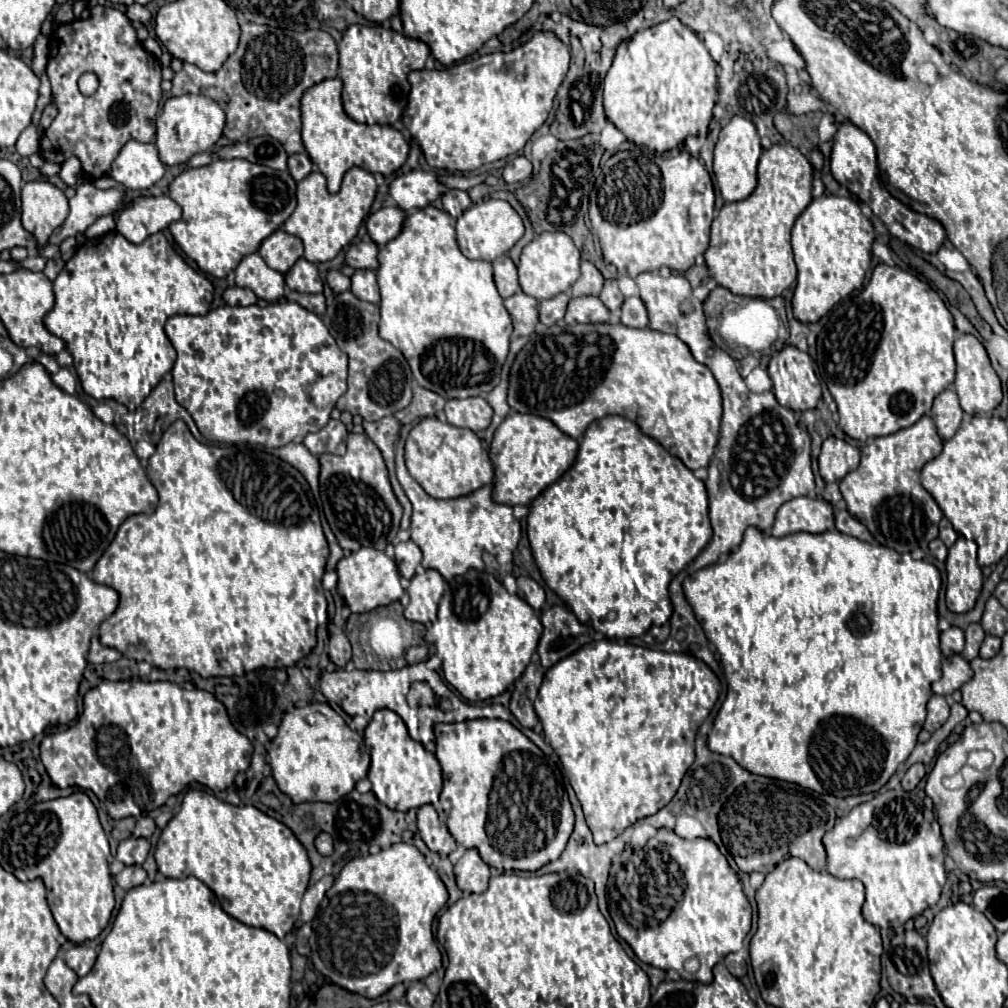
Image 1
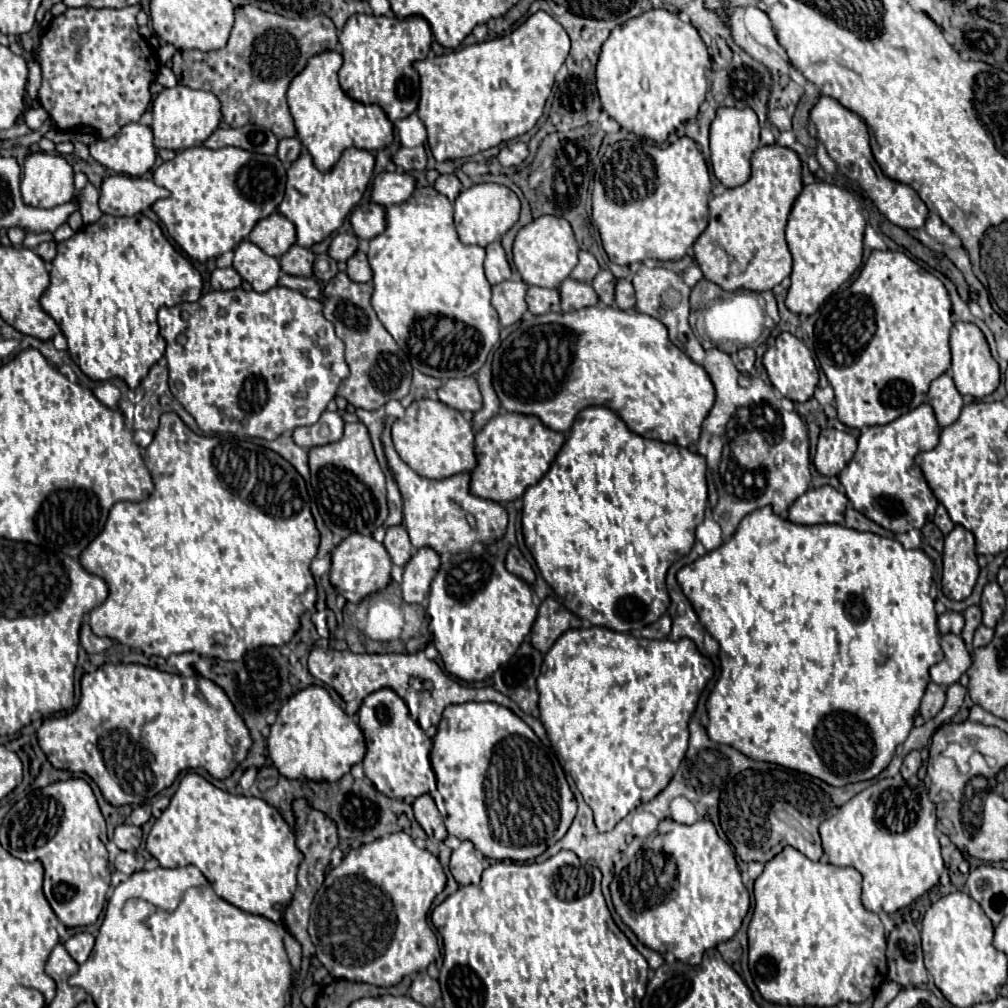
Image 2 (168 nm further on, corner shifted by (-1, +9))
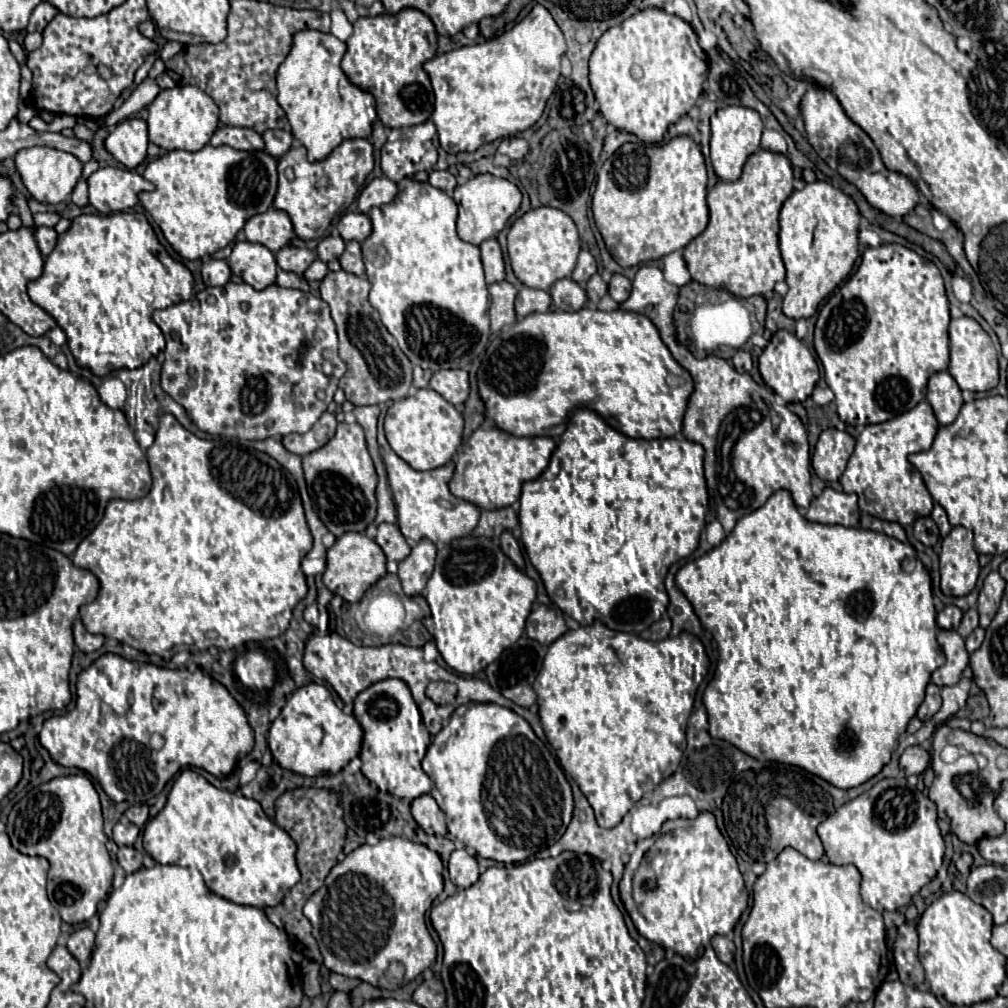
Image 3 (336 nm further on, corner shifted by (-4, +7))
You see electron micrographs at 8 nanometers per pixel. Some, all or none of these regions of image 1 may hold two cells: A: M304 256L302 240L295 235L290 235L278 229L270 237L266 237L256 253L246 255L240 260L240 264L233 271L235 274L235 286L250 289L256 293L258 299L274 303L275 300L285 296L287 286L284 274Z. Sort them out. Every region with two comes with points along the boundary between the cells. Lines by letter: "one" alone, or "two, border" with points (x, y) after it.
A: two, border (256, 252), (272, 268), (283, 274)

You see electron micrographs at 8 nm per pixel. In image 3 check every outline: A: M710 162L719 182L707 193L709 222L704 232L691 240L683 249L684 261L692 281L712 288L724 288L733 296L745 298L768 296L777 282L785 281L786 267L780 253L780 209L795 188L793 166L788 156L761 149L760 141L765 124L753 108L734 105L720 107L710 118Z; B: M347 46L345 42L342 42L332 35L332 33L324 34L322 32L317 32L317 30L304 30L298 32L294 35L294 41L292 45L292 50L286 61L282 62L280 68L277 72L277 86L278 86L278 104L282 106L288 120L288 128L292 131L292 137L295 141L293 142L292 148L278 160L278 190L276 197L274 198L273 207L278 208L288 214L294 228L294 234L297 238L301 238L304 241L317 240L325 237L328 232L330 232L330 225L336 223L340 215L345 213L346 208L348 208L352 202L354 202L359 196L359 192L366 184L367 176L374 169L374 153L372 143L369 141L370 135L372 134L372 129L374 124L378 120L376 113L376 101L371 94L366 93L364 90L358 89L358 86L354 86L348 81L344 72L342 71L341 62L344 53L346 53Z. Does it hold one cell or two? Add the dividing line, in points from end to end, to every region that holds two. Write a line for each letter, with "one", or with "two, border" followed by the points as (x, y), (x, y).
A: two, border (761, 149), (755, 151), (745, 161), (741, 174), (736, 179), (719, 181)
B: two, border (368, 139), (345, 139), (319, 161), (310, 161), (305, 148), (298, 140), (295, 141)

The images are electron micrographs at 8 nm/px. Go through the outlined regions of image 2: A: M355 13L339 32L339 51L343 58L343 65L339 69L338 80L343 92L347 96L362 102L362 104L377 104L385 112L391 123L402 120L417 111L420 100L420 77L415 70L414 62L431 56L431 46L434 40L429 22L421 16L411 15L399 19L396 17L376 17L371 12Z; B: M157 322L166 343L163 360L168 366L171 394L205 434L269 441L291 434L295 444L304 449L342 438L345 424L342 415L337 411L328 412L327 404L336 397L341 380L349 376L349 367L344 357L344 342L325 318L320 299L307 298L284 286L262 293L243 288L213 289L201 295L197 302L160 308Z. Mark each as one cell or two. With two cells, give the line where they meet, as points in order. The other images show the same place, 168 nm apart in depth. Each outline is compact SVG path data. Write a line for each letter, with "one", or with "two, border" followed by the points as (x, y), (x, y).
A: one
B: two, border (326, 408), (315, 423), (296, 427), (291, 433)

